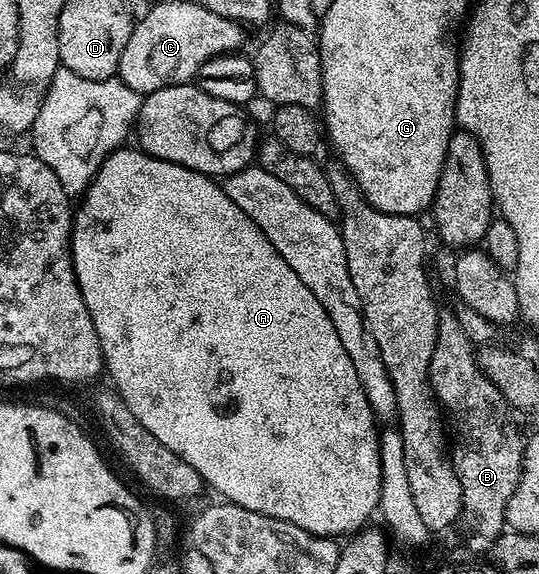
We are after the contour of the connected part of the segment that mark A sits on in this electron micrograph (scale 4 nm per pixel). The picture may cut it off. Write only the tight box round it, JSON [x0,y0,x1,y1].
[71,146,381,538]

